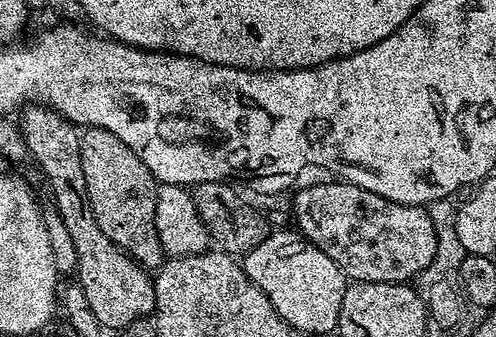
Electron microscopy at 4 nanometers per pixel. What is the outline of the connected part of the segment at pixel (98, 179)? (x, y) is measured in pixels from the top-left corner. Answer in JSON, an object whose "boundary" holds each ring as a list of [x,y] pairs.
{"boundary":[[[97,126],[85,129],[81,133],[80,155],[82,176],[88,177],[89,191],[86,192],[86,196],[90,212],[94,220],[98,220],[98,228],[102,228],[102,232],[106,232],[106,236],[110,236],[110,240],[114,240],[114,244],[126,251],[139,266],[159,267],[165,261],[166,255],[154,228],[154,204],[158,183],[146,168],[146,164],[142,164],[142,160],[138,160],[138,156],[134,156],[134,152],[130,152],[130,148],[126,148],[126,144],[118,140],[118,136],[114,136],[114,132],[106,132]]]}

